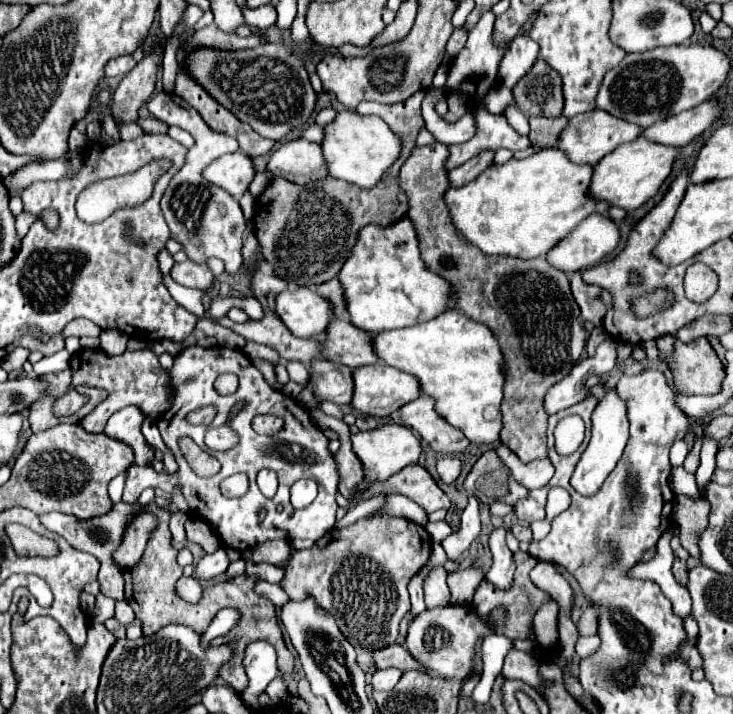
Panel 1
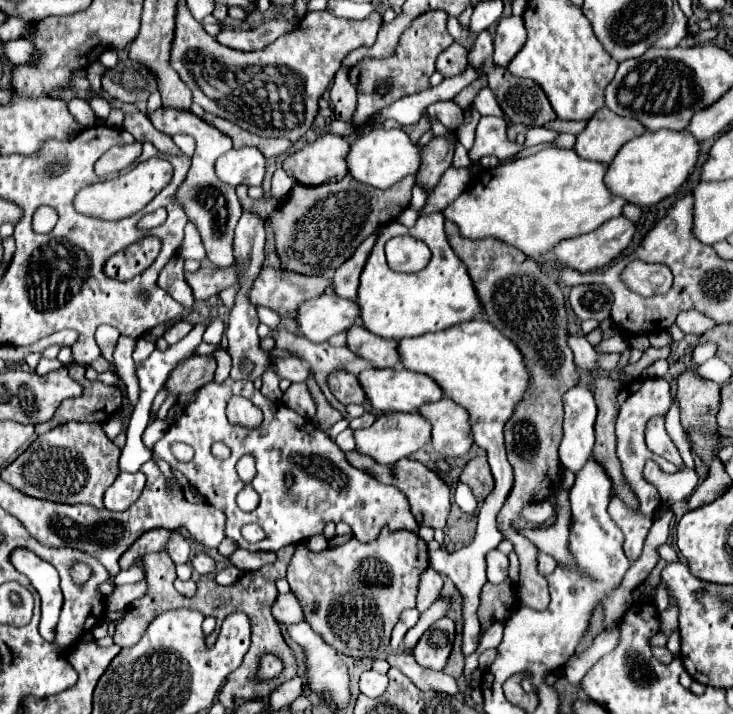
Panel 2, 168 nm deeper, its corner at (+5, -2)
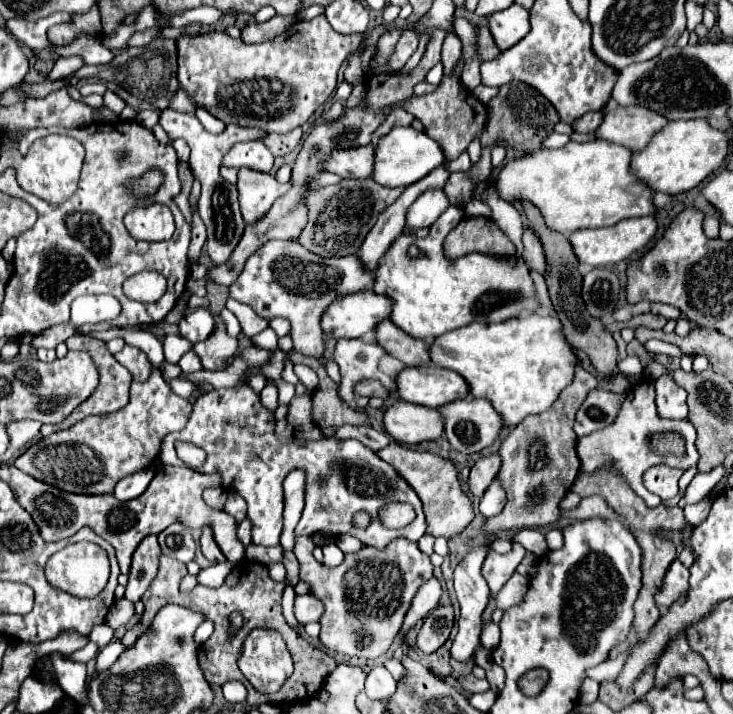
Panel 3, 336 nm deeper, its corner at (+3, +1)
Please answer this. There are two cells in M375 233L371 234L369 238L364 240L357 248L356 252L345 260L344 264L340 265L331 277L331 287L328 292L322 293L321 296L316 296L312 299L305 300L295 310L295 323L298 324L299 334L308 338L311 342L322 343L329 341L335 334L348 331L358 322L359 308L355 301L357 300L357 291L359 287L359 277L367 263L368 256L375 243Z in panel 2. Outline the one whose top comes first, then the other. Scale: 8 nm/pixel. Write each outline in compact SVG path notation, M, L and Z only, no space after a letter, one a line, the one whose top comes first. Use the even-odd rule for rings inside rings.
M375 233L364 240L356 252L340 265L331 277L330 291L345 300L357 300L359 277L375 243Z
M328 290L299 305L294 320L300 335L311 342L322 343L335 334L347 333L358 319L359 308L355 301L340 298Z

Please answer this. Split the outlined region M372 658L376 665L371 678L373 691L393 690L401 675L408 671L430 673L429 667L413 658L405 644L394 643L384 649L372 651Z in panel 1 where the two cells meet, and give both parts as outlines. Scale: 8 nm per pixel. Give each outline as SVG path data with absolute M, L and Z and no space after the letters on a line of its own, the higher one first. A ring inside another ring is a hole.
M393 644L381 650L372 651L372 658L376 669L398 668L401 672L419 671L430 673L429 667L423 666L413 655L405 644Z
M398 668L374 669L371 678L373 691L391 691L404 674Z

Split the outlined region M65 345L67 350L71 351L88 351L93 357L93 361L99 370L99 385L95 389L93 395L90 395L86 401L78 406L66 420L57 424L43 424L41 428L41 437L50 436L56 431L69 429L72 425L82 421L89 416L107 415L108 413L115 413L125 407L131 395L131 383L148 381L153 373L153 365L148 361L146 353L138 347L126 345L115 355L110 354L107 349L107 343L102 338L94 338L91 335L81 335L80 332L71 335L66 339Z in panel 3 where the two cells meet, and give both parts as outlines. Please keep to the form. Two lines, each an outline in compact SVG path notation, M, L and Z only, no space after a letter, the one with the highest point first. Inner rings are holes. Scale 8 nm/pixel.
M80 332L71 335L66 339L65 345L67 350L71 351L88 351L93 357L93 361L99 370L99 385L95 389L93 395L90 395L86 401L78 406L70 416L66 417L66 420L57 424L43 424L41 428L41 437L50 436L56 431L69 429L72 425L82 421L89 416L107 415L108 413L115 413L125 407L131 395L131 383L133 383L132 374L125 369L120 362L117 362L114 355L110 354L107 349L107 343L102 338L94 338L91 335L81 335Z
M126 345L120 352L114 355L117 362L132 374L133 382L148 381L153 373L153 365L148 361L146 353L138 347Z

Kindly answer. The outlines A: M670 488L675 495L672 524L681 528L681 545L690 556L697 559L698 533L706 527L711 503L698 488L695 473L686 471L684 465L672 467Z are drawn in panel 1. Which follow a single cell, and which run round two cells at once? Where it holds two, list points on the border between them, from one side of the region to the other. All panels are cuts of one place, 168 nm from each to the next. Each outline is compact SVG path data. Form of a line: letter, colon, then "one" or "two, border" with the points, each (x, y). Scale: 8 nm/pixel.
A: two, border (702, 493), (696, 497), (690, 497), (685, 494), (677, 494), (675, 496)

